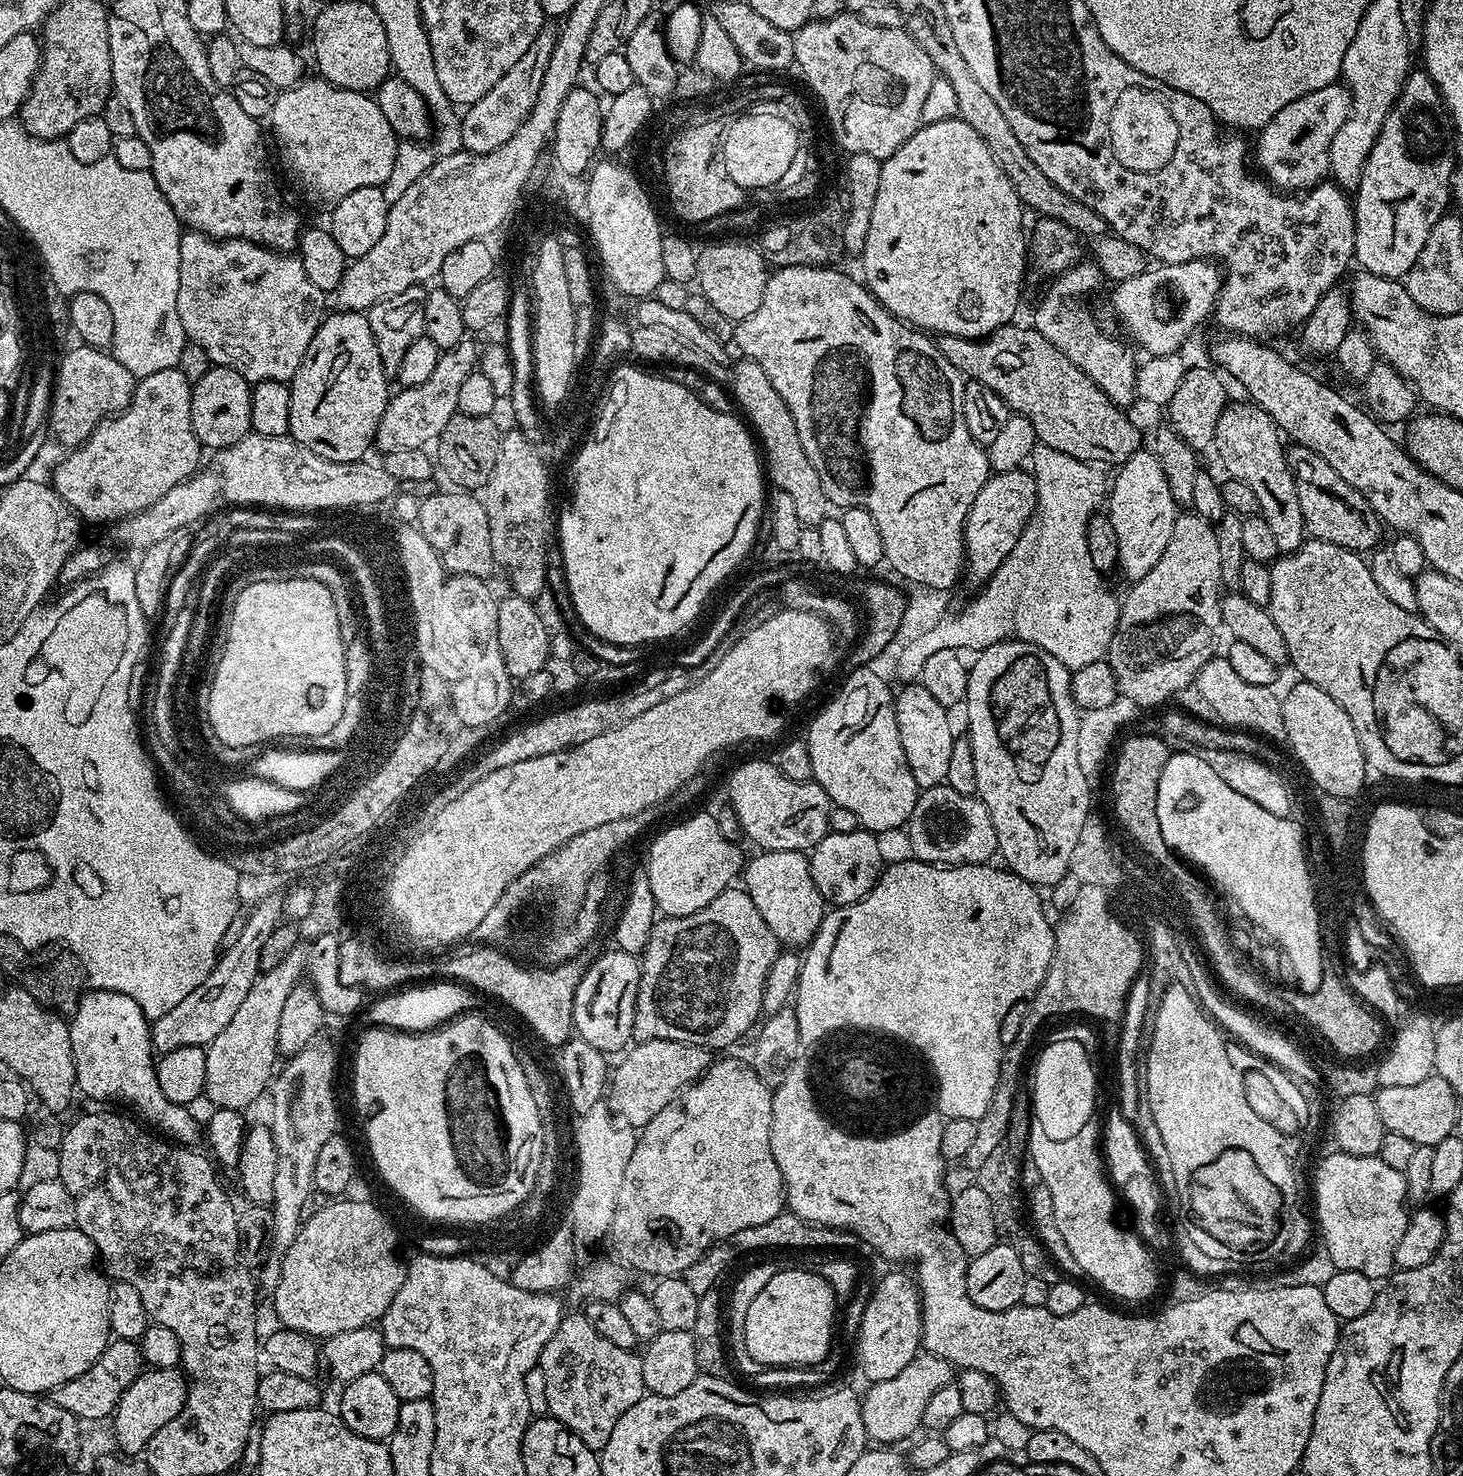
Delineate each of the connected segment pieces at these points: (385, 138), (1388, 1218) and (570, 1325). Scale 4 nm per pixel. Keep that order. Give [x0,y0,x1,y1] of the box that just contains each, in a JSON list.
[[270,78,398,206],[1316,1150,1410,1282],[538,1310,646,1450]]

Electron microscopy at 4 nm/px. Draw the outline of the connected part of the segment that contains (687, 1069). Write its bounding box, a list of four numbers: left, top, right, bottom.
[610,1040,714,1130]

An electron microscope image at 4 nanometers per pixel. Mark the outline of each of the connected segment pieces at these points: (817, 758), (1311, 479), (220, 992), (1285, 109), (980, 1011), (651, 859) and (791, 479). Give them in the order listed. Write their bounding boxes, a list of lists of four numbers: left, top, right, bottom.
[[806,666,918,834],[1287,446,1386,554],[151,892,284,1053],[1254,82,1352,194],[794,858,1056,1121],[646,812,746,917],[730,358,830,526]]

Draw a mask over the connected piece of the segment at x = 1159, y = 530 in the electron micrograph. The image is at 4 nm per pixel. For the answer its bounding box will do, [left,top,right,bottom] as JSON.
[1116,450,1178,581]

